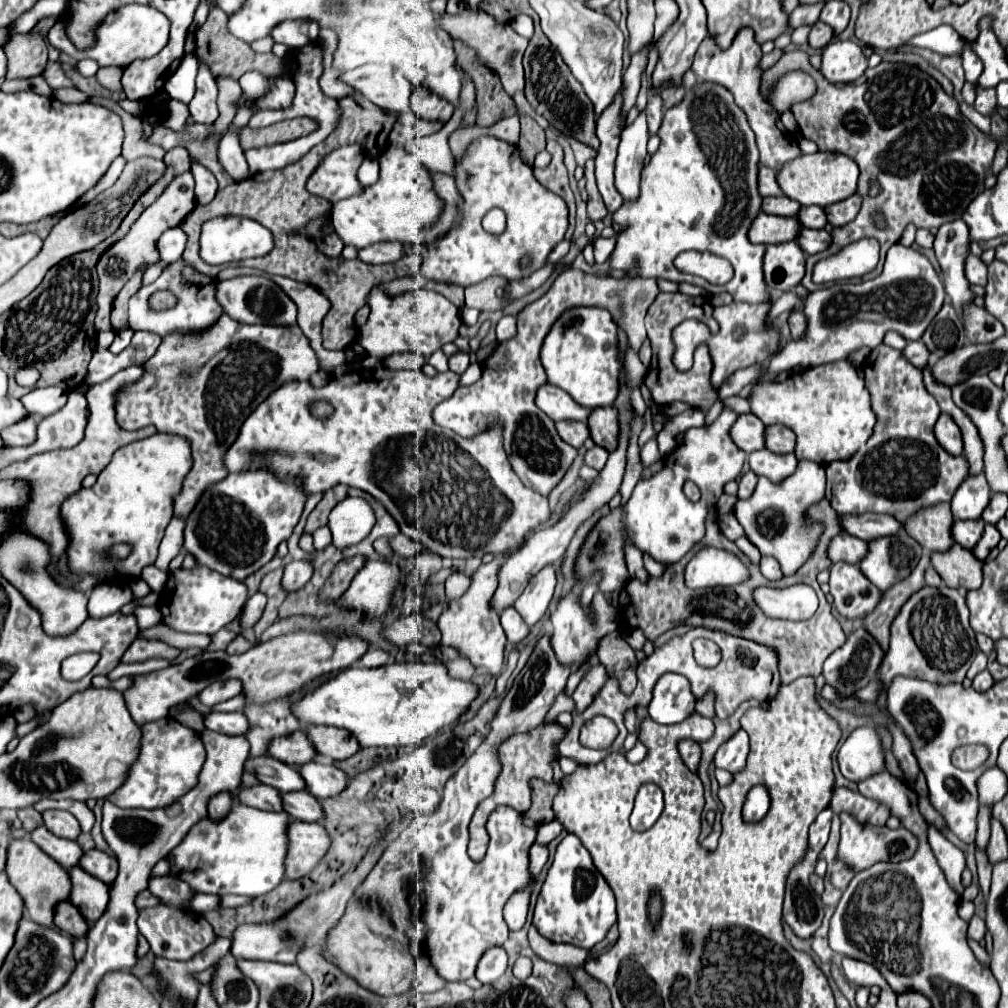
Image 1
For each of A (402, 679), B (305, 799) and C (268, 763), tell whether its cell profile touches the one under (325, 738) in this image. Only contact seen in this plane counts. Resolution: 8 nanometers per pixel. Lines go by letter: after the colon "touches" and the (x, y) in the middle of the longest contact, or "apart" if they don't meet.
A: touches (341, 728)
B: apart
C: apart

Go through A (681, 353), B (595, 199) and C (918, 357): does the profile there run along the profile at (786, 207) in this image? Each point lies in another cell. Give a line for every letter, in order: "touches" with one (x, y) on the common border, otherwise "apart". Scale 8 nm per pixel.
A: apart
B: apart
C: apart

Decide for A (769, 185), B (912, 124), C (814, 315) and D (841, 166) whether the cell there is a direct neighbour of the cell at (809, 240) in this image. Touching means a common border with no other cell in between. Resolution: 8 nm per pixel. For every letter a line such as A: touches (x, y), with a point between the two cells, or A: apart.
A: apart
B: touches (822, 250)
C: apart
D: apart

